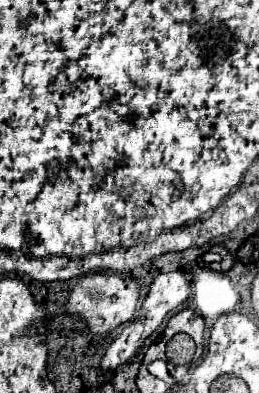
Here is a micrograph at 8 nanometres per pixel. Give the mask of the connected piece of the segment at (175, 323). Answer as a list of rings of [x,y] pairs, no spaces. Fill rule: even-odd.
[[[185,309],[169,319],[169,323],[161,335],[161,341],[167,343],[175,333],[187,333],[197,343],[197,357],[199,357],[203,353],[203,329],[205,329],[205,325],[203,325],[201,315]]]

